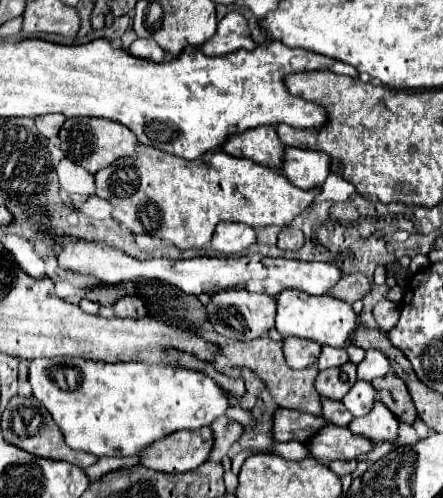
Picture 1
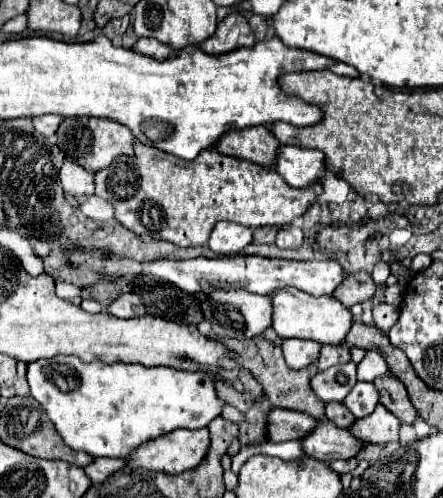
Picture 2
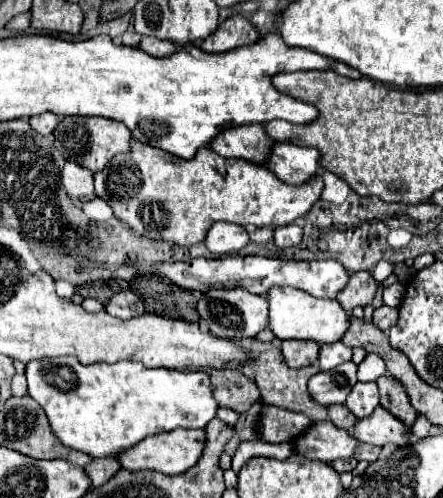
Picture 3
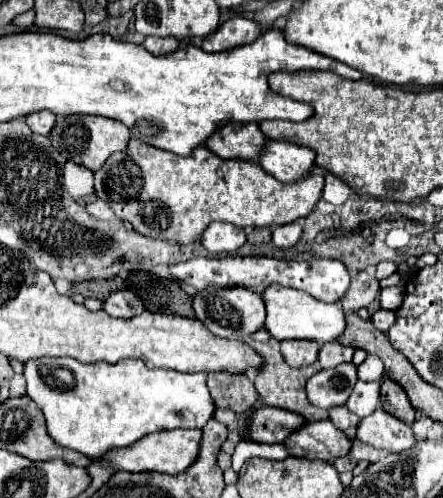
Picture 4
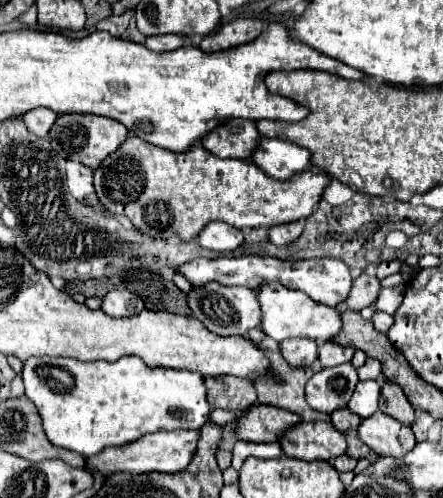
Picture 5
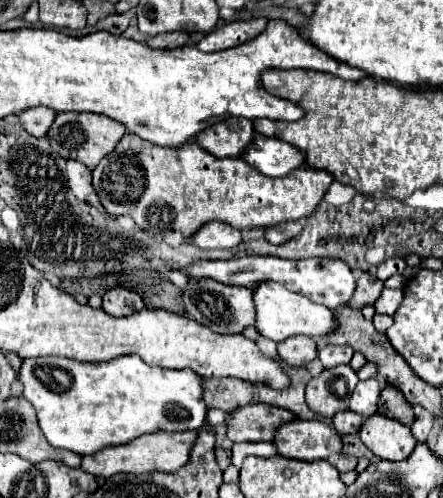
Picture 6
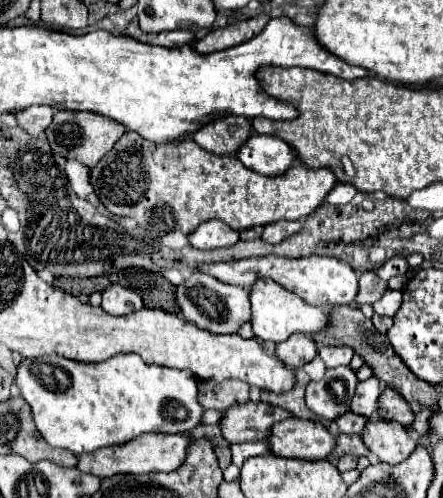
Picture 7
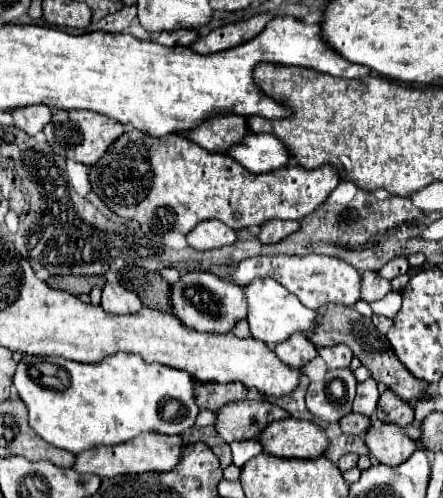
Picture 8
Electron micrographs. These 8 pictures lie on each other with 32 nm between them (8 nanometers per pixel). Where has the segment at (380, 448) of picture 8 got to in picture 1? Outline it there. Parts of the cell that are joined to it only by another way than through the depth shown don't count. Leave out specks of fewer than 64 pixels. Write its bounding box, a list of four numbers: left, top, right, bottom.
[348,400,400,442]

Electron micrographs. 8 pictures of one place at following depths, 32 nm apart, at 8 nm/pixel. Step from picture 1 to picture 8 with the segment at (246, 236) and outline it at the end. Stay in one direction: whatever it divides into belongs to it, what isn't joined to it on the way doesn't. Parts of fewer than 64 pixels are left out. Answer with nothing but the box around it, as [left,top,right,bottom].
[186,220,236,250]

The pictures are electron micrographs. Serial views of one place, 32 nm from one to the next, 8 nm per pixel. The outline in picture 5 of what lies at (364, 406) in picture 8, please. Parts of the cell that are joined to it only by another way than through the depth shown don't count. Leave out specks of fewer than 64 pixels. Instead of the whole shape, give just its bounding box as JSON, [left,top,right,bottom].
[348,380,380,418]

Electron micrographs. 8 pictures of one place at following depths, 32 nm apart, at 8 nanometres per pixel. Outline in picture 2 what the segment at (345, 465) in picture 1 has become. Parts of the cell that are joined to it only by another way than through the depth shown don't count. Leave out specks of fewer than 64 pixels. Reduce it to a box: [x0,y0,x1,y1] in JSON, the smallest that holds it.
[330,458,358,474]

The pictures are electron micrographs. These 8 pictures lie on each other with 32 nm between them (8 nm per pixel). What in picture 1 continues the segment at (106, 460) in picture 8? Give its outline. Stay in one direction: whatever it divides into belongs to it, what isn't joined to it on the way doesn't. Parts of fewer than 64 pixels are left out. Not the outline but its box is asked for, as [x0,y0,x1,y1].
[140,428,214,472]

